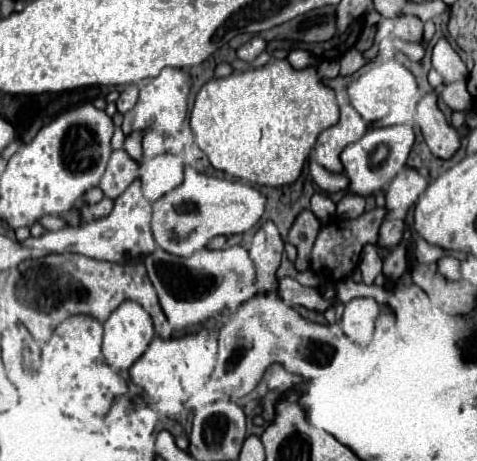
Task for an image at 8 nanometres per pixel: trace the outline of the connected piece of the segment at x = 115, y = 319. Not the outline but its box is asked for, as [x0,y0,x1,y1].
[103,301,155,371]

